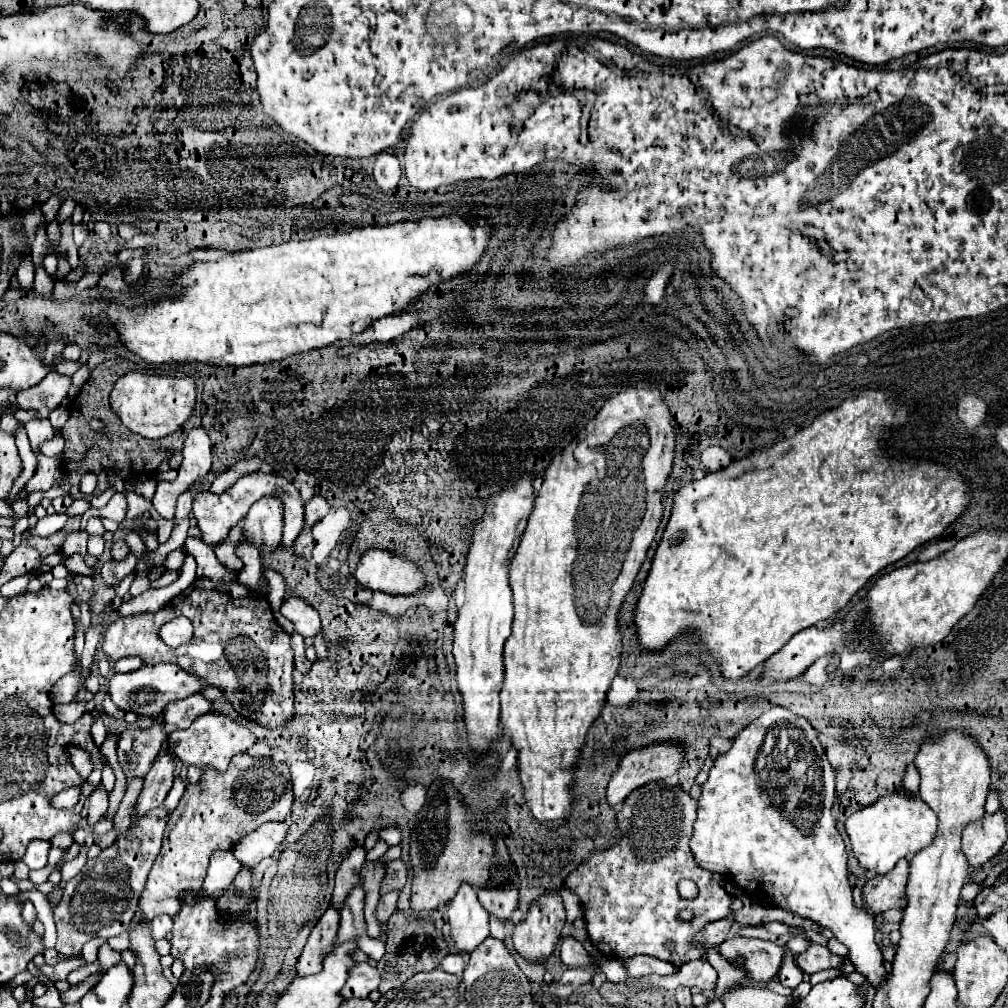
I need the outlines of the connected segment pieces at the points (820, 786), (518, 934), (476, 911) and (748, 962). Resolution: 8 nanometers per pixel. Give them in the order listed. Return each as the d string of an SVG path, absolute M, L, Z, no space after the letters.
M775 706L741 730L733 740L731 750L717 758L709 780L703 784L689 848L699 868L721 872L741 890L761 896L757 900L767 906L779 906L829 928L835 938L849 948L849 958L855 964L855 970L867 976L867 984L877 986L887 972L883 968L881 950L875 942L873 918L863 908L857 908L851 898L847 882L847 852L831 814L833 798L835 772L819 744L817 732L805 718Z
M557 894L541 896L527 912L527 918L515 926L515 950L527 962L545 962L561 942L565 920L561 898Z
M463 884L453 902L447 904L451 938L459 954L471 954L489 936L489 914L481 908L475 888Z
M735 936L735 938L727 938L717 948L717 952L729 962L743 960L743 968L747 970L751 980L765 982L779 972L787 952L793 956L799 956L799 952L805 950L807 946L809 946L809 940L805 940L803 936L795 936L791 942L787 942L787 946L777 946L767 940Z

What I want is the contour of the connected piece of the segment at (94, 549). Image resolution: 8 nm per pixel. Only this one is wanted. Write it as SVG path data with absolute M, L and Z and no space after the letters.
M89 536L89 544L87 544L87 552L91 554L91 556L101 556L103 554L103 550L105 550L105 540L103 540L103 536Z

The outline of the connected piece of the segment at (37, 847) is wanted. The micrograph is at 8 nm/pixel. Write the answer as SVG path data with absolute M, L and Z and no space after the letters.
M31 840L27 846L27 852L23 856L23 862L35 870L47 866L47 854L49 854L49 842L44 840Z

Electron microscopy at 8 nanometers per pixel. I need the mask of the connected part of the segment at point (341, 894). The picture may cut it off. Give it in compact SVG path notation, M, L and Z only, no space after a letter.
M353 848L349 852L349 856L343 860L343 864L339 866L337 876L335 876L335 892L333 892L333 900L331 900L335 910L341 910L349 892L355 886L361 886L359 872L361 872L363 862L365 862L365 850L363 848Z

